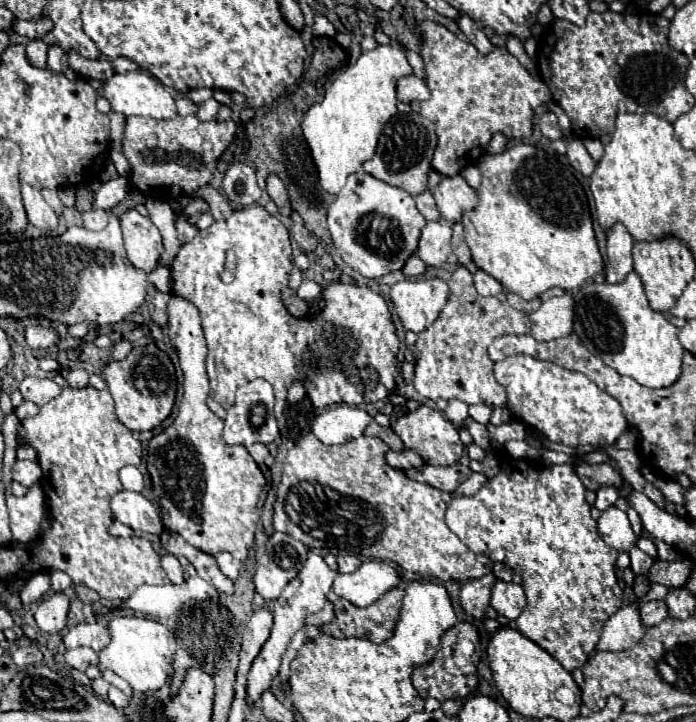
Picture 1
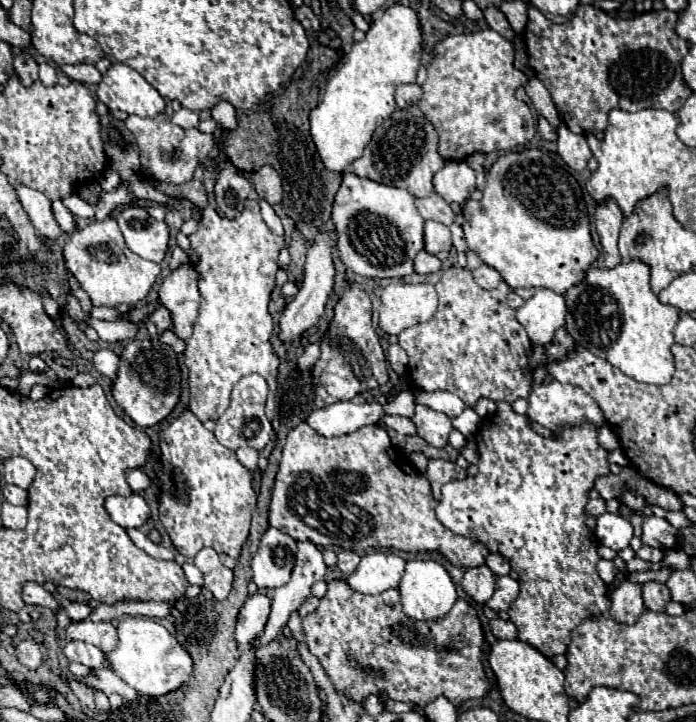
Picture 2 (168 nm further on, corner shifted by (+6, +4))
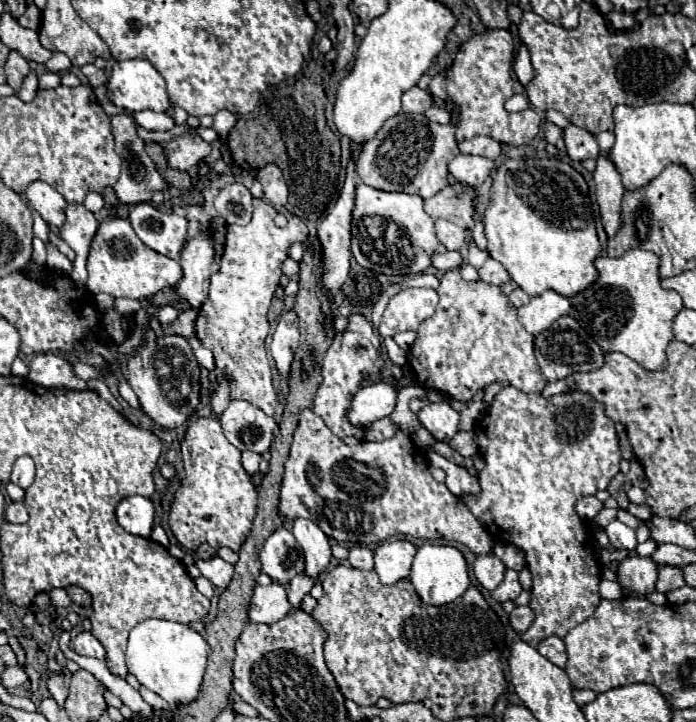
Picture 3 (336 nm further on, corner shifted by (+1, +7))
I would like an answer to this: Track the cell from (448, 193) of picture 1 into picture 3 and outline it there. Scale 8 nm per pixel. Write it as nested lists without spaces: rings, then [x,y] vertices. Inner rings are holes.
[[[459,153],[449,163],[451,175],[457,181],[467,183],[471,187],[479,187],[489,177],[493,167],[495,167],[495,163],[491,159],[487,159],[487,157],[481,157],[481,155],[463,155],[463,153]]]

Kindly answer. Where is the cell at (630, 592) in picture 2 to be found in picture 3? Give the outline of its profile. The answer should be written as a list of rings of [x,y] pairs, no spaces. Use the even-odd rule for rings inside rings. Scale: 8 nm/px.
[[[633,551],[631,557],[619,563],[617,575],[619,575],[621,585],[631,589],[633,595],[645,597],[647,593],[655,591],[657,571],[659,571],[659,565],[651,557],[641,557]]]

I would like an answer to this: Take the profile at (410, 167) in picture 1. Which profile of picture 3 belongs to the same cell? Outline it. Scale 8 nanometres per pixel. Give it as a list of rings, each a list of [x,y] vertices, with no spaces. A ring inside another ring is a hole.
[[[397,113],[387,119],[373,139],[363,145],[357,159],[357,173],[369,187],[381,191],[403,191],[423,199],[433,197],[447,187],[447,165],[459,155],[455,127],[431,123],[425,115]]]

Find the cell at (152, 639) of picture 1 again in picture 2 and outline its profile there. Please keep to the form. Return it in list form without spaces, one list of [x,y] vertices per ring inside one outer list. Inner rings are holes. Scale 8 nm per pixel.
[[[124,618],[116,626],[118,646],[106,654],[110,668],[134,690],[146,696],[162,696],[180,688],[192,674],[192,658],[176,638],[152,618]]]

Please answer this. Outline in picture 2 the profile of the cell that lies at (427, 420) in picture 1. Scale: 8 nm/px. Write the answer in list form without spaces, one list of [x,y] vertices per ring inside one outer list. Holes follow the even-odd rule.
[[[416,404],[416,412],[410,420],[416,424],[418,436],[424,438],[430,446],[444,448],[448,444],[448,434],[452,430],[452,424],[446,414],[434,412],[424,404]]]

